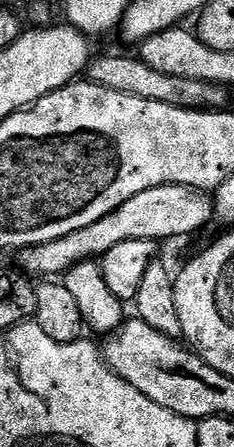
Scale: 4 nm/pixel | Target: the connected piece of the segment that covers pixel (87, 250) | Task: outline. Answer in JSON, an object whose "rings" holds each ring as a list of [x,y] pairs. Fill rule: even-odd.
{"rings":[[[160,186],[147,192],[139,192],[139,196],[131,196],[127,204],[115,208],[103,220],[91,224],[87,228],[79,228],[66,238],[51,240],[41,246],[30,246],[20,251],[20,269],[30,276],[36,274],[64,275],[75,262],[93,260],[98,256],[111,252],[115,244],[123,244],[123,240],[151,240],[160,243],[161,238],[185,238],[205,226],[205,221],[215,214],[215,198],[204,190],[193,190],[189,186]]]}

